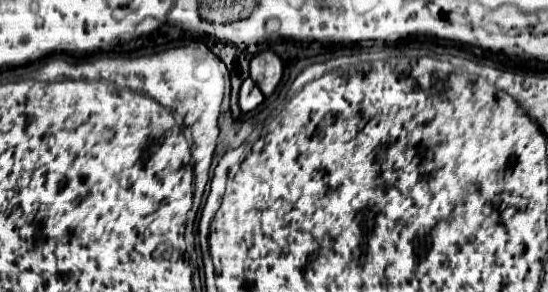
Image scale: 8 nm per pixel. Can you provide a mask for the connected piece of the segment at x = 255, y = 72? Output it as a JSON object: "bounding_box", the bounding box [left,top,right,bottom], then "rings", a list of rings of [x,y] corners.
{"bounding_box":[251,51,283,97],"rings":[[[261,51],[251,59],[251,79],[257,83],[261,93],[269,97],[283,77],[281,59],[273,51]]]}

